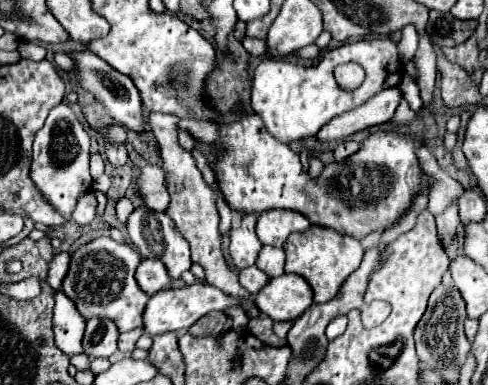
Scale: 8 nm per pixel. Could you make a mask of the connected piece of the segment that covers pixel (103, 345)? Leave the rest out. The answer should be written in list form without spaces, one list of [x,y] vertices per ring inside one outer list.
[[[88,319],[84,333],[84,351],[88,357],[110,357],[118,349],[118,327],[110,319]]]

